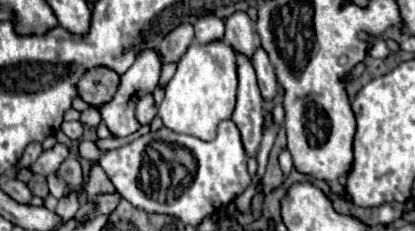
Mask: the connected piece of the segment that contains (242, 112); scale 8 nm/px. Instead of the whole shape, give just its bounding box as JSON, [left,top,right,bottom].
[231,51,263,155]

